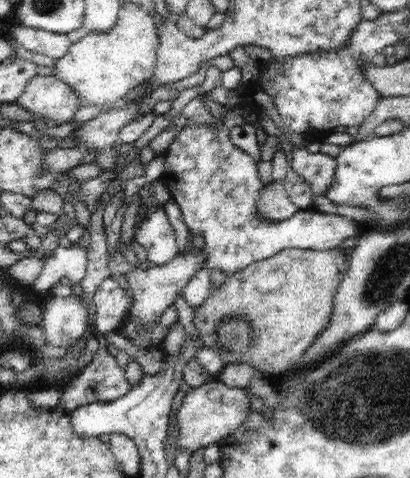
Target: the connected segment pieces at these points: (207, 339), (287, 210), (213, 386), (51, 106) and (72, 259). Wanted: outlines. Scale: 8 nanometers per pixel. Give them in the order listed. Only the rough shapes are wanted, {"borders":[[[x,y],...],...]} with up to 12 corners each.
{"borders":[[[284,248],[193,310],[225,365],[284,374],[332,316],[349,250]],[[284,181],[261,190],[256,204],[266,221],[289,223],[300,210]],[[216,379],[189,388],[175,453],[234,434],[250,414],[248,388]],[[54,74],[34,75],[15,102],[57,124],[80,107]],[[57,247],[42,272],[28,286],[44,296],[60,278],[73,283],[83,301],[81,280],[87,271],[87,249]]]}

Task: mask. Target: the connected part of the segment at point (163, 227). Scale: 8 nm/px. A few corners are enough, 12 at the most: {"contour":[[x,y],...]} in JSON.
{"contour":[[163,181],[152,184],[157,209],[131,241],[144,246],[152,264],[179,254],[176,234],[164,212],[173,196]]}

